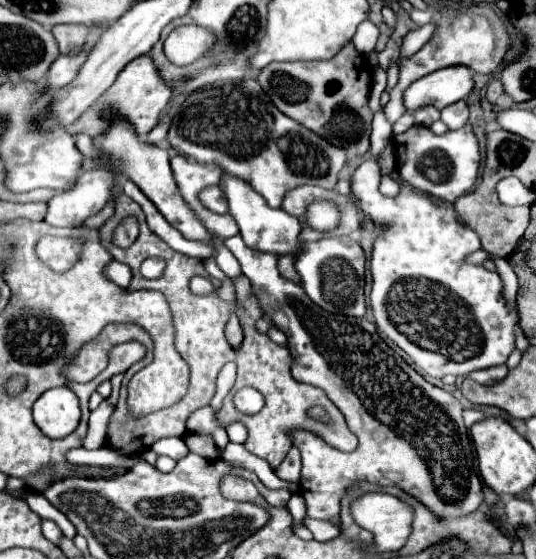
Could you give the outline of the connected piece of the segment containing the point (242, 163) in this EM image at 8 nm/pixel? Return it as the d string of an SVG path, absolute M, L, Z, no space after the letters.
M255 79L207 87L187 95L175 109L167 141L199 163L217 165L225 173L239 175L265 197L269 207L279 207L283 195L297 185L333 189L347 161L345 147L331 147L331 143L319 139L311 129L283 115Z

